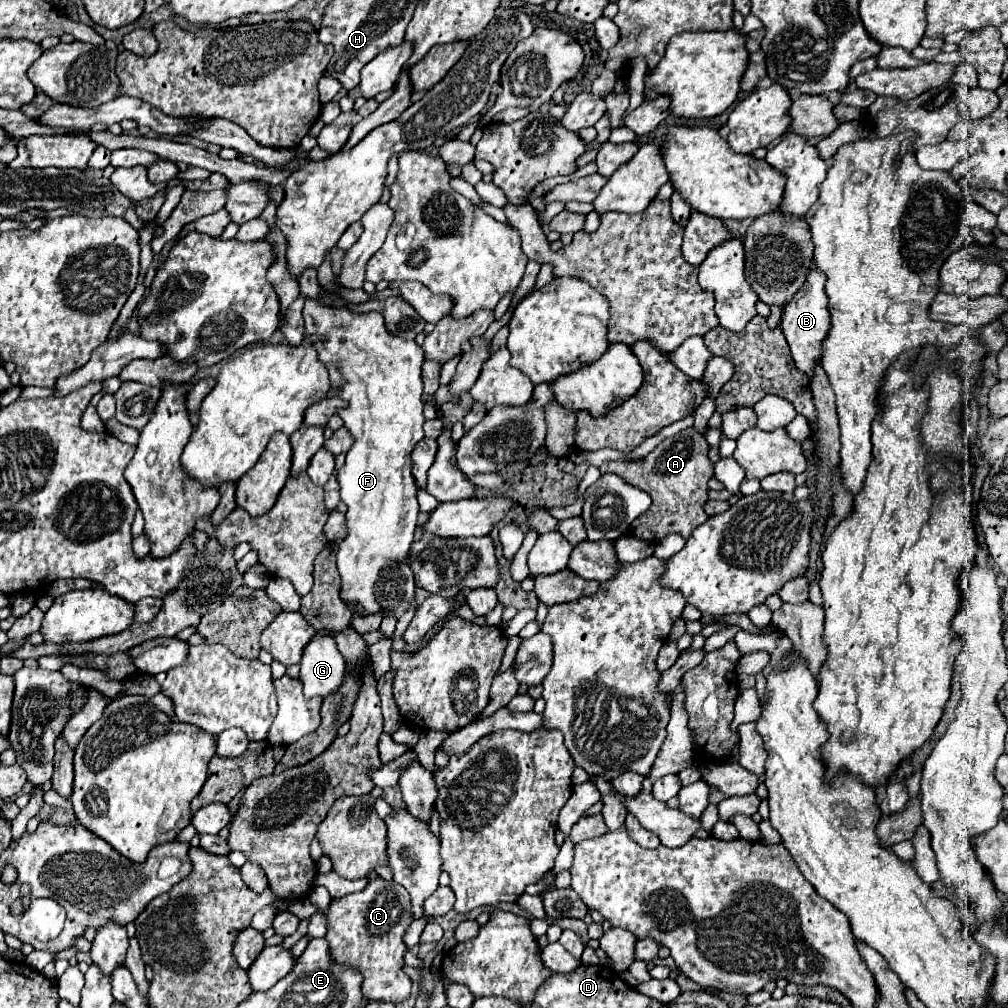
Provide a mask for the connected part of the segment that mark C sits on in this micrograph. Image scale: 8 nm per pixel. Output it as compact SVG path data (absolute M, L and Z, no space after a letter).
M382 878L370 880L362 892L332 900L326 920L330 956L336 964L362 974L362 994L366 1002L402 1004L410 998L412 980L404 972L404 954L408 952L404 934L414 918L410 916L410 894L406 888Z

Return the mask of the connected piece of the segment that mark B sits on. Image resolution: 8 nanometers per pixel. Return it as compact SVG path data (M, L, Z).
M810 268L806 274L806 282L804 286L794 294L792 302L786 304L784 314L782 314L782 332L790 344L790 352L792 358L796 362L796 366L806 372L808 376L812 376L812 368L814 364L822 358L822 340L826 338L828 326L830 326L830 314L826 308L826 294L824 294L824 282L826 278L822 276L822 272L818 272L816 268Z

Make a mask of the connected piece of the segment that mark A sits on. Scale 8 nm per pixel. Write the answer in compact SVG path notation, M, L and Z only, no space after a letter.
M686 428L680 434L666 438L660 442L646 458L636 460L634 464L618 462L618 460L606 460L600 466L600 472L614 472L622 476L626 482L642 488L650 494L652 506L650 512L644 512L634 520L630 526L630 534L648 542L658 542L664 536L678 532L684 538L690 536L690 532L706 522L708 514L704 512L704 502L708 500L708 480L714 474L714 464L708 458L708 442L704 434L696 432L696 428Z

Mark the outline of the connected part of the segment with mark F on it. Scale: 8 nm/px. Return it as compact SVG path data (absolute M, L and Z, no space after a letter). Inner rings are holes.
M336 282L336 290L326 290L326 288L320 288L320 294L316 298L306 298L304 302L304 310L302 310L302 316L304 316L304 336L324 336L324 340L316 340L314 342L314 348L320 356L320 362L324 362L324 366L328 368L330 372L330 380L332 380L332 388L338 390L336 396L340 400L344 400L348 406L346 408L340 408L338 416L344 420L344 426L350 430L352 434L352 448L348 450L346 454L346 464L336 472L336 480L340 484L340 498L342 502L348 506L346 510L346 528L348 528L348 534L346 538L340 542L338 546L338 554L336 554L336 566L338 566L338 574L340 574L340 596L344 602L348 602L350 606L354 606L358 612L362 614L386 614L386 616L394 616L394 618L402 618L408 610L410 610L410 602L414 600L414 590L416 590L416 580L414 580L414 570L410 568L410 548L414 544L414 534L416 534L416 528L418 528L418 500L416 500L416 480L414 480L414 474L412 474L412 450L416 446L418 440L424 438L424 432L422 432L422 424L424 424L424 416L422 416L422 364L424 364L424 350L422 346L418 346L414 340L402 340L394 334L390 334L386 330L386 324L382 320L382 314L380 312L366 312L366 314L360 314L360 312L354 312L350 306L334 306L334 304L326 304L326 300L342 300L340 296L340 290L342 286Z

